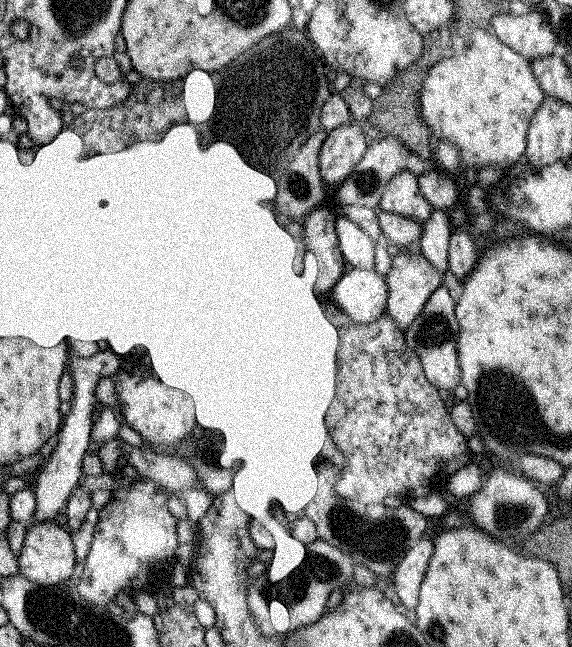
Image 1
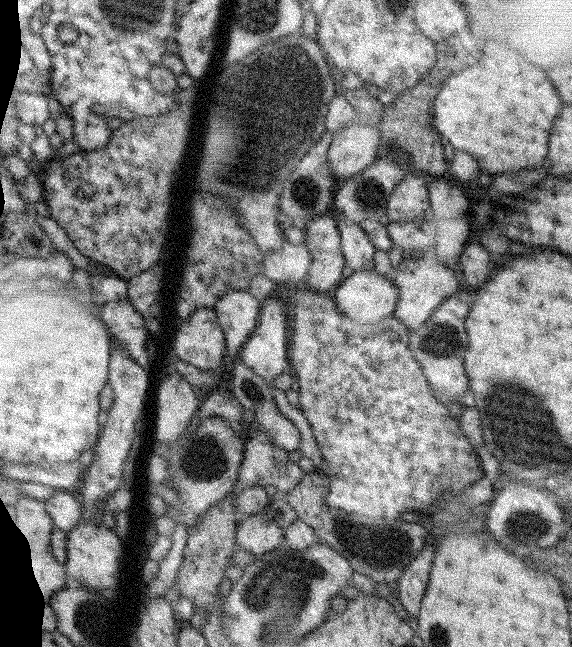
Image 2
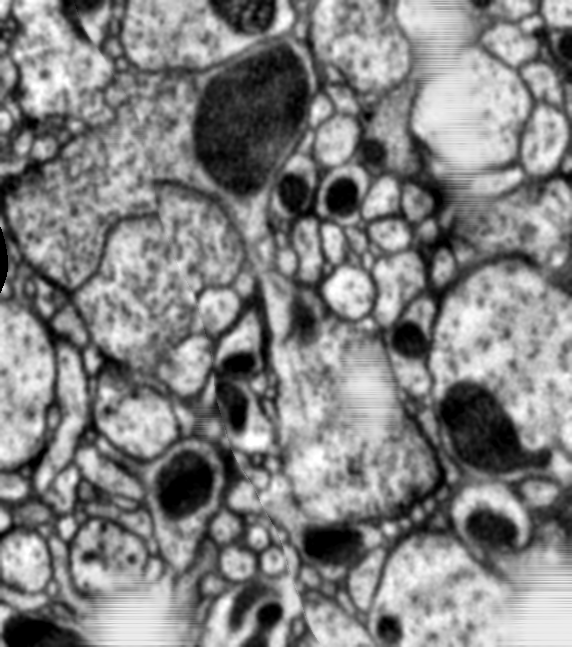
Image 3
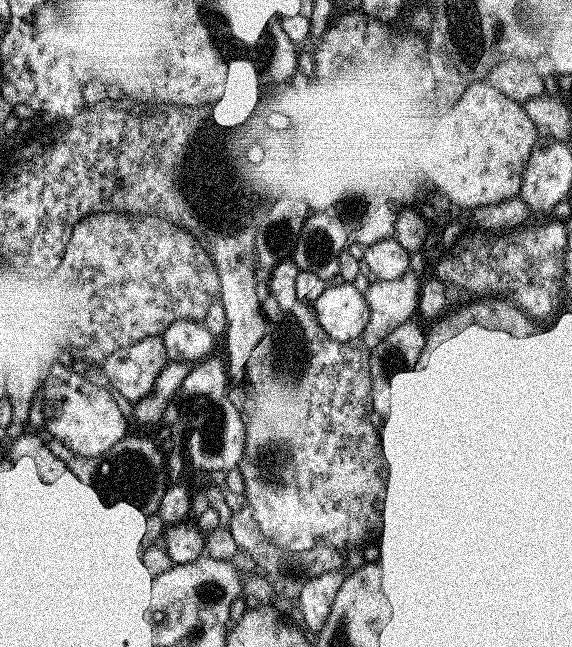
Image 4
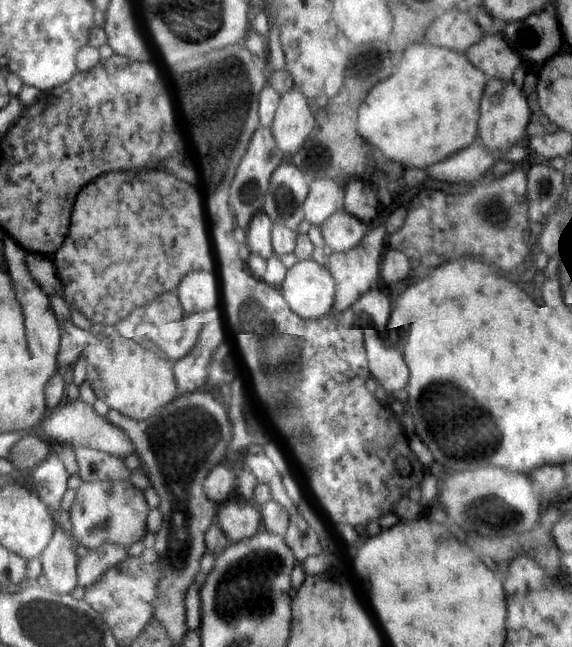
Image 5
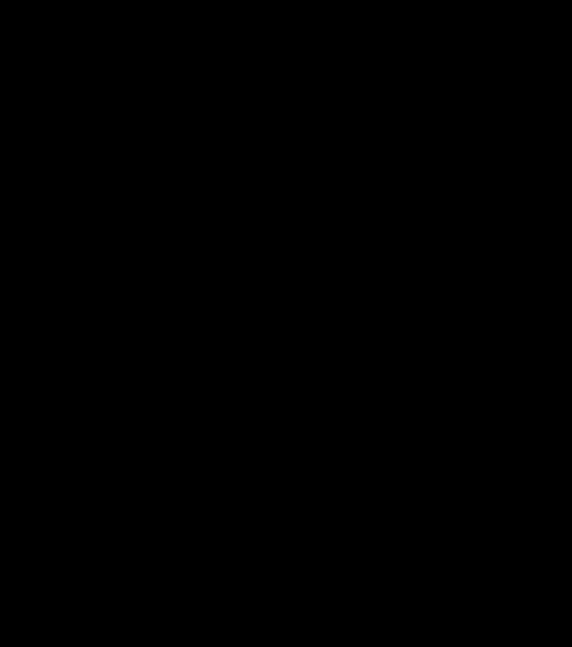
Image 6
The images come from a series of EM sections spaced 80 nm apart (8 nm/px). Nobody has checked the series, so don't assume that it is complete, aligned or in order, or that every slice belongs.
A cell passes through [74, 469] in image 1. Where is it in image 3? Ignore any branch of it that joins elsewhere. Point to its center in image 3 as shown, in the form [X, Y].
[72, 398]

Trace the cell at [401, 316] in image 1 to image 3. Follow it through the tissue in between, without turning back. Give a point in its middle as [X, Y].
[399, 277]

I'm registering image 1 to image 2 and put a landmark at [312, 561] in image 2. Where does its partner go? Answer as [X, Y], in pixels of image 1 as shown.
[311, 552]

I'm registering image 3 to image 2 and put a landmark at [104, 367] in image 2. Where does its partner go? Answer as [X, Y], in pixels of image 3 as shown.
[49, 381]

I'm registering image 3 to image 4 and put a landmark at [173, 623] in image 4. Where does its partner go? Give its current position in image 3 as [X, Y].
[229, 643]

